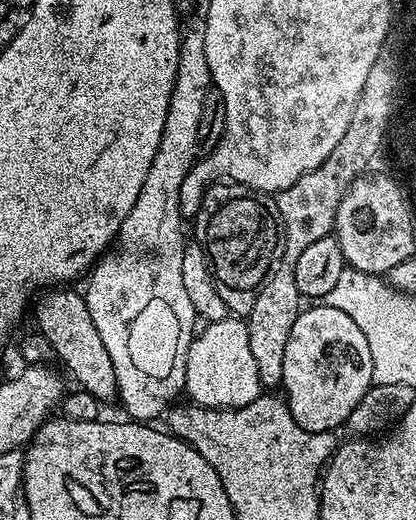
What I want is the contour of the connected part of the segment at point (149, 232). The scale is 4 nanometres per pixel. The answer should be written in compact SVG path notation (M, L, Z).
M197 17L188 29L186 26L181 37L183 44L179 50L179 78L173 85L169 113L165 117L165 133L161 133L161 145L153 157L153 165L149 165L145 185L141 185L141 194L137 196L137 205L133 205L129 217L125 217L119 230L117 241L123 249L116 255L106 254L96 262L89 272L91 280L85 290L93 325L97 325L97 333L117 373L118 402L123 402L124 409L131 414L128 416L135 421L155 421L159 414L162 416L178 400L177 395L184 392L188 351L194 338L193 321L196 313L192 301L185 294L185 284L181 282L185 220L179 204L179 190L181 181L185 181L189 169L197 162L201 113L208 88L212 86L209 65L205 61L204 37L203 19Z

